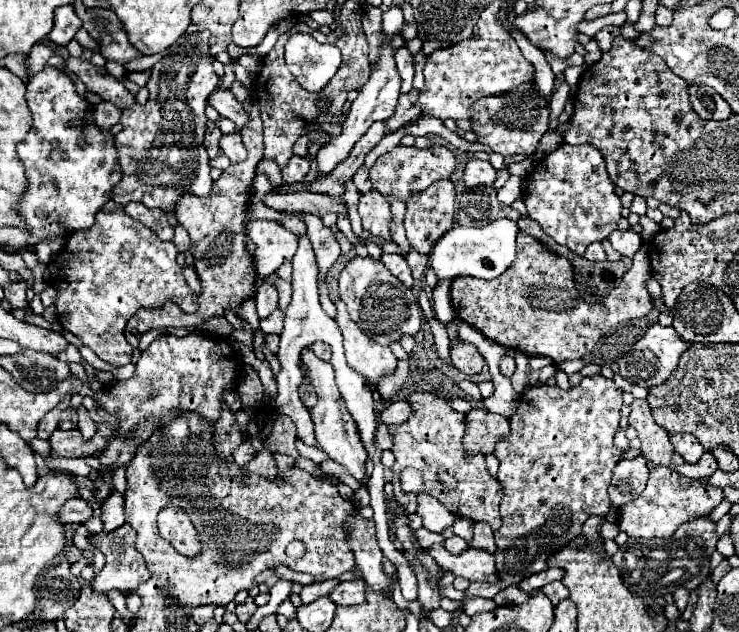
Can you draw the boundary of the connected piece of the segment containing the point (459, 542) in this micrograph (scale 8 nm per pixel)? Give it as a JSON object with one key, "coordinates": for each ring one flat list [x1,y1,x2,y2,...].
{"coordinates":[[453,536,453,538,449,538,449,540,445,540,445,548,451,552,451,554,463,554,465,550,467,550,467,542,463,540,463,538,459,538,459,536]]}

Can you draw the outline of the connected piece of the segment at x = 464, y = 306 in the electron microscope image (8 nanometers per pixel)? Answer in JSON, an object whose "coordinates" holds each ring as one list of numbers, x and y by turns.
{"coordinates":[[519,232,517,234,517,256,513,264,509,266,509,270,505,270,505,274,493,280,481,280,481,278,469,278,469,276,455,278,455,282,451,282,451,304,455,308,457,318,477,328,489,340,505,348,519,350,529,356,549,356,554,363,559,363,563,360,582,359,583,354,589,354,591,348,599,342,599,338,605,336,611,328,619,324,627,324,629,320,637,320,645,316,647,312,651,312,653,298,645,288,645,280,649,278,649,274,651,274,651,266,649,266,647,250,641,248,633,256,633,266,625,274,621,286,615,288,601,304,589,304,581,298,581,294,575,288,571,262,561,256,551,254,539,240]]}

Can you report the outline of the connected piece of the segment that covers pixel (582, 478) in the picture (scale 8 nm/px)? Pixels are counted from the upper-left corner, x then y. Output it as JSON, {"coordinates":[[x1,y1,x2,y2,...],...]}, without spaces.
{"coordinates":[[595,374,591,378,583,378,577,386,569,388,569,390,561,390,559,386,529,386,523,394,521,394,521,400,519,400,519,406,517,406,517,412,509,418,509,434,505,438,499,438,497,444,495,444,495,450,493,454,499,458,499,472,497,472,497,480,501,482,503,486,503,500,501,500,501,528,495,532,495,568,497,568,497,576,499,576,499,582,497,584,477,584,477,586,469,586,467,588,467,594,469,596,481,596,481,598,493,598,497,592,505,590,507,586,515,586,519,584,519,556,529,556,529,548,535,548,535,544,567,544,569,540,577,538,581,534,581,526,583,522,589,518,589,516,605,516,609,512,609,496,607,496,607,486,609,486,609,478,611,478,611,472,613,468,619,464,619,460,623,458,623,450,619,450,615,444,613,444,613,438,619,430,619,410,623,406,623,398,621,398,621,390,615,386,613,380,609,378,603,378,601,374]]}

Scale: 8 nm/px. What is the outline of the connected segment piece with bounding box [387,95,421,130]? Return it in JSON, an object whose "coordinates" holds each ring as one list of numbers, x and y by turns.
{"coordinates":[[400,95,397,103,397,112,395,116,387,122,389,130,395,130,395,128,401,128,405,126,411,118,419,116,421,114,421,106,418,103,419,95]]}

